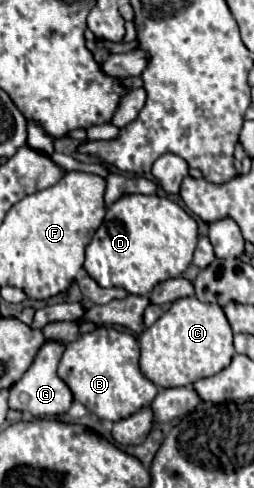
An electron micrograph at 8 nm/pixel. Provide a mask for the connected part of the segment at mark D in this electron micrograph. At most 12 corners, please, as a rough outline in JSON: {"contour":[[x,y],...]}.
{"contour":[[124,194],[86,246],[104,288],[148,296],[190,266],[196,220]]}

